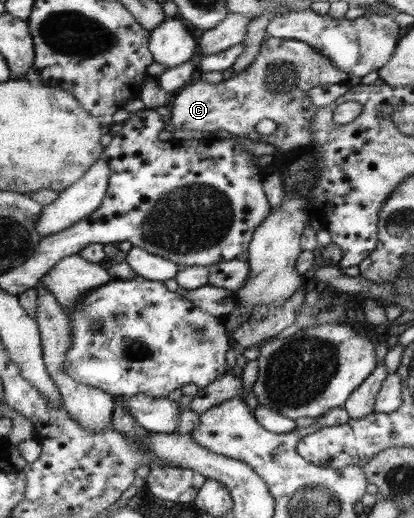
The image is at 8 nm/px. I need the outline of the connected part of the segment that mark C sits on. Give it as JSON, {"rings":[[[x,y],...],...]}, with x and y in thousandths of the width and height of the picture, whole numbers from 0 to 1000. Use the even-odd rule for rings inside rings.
{"rings":[[[650,71],[633,83],[618,114],[558,151],[527,162],[483,154],[423,180],[411,234],[425,251],[541,251],[575,266],[640,274],[667,284],[676,295],[691,295],[751,276],[758,214],[749,214],[744,176],[775,160],[841,160],[848,149],[734,79]],[[635,230],[667,236],[671,247],[657,261],[633,264],[618,253],[618,241]]]}

